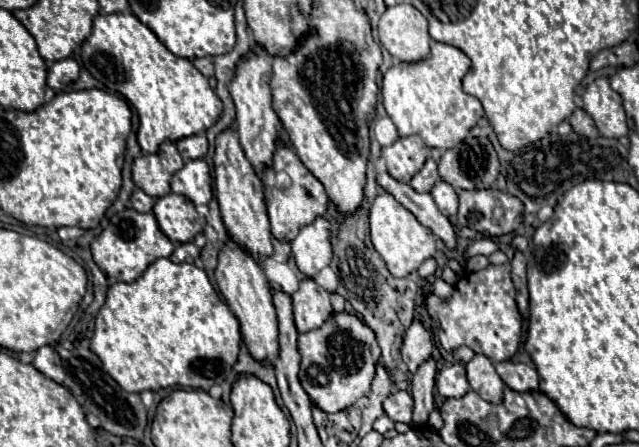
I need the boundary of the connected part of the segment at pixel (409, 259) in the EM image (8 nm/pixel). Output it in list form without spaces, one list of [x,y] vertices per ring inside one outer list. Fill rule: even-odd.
[[[382,192],[374,198],[372,208],[370,208],[370,238],[376,248],[376,252],[384,258],[388,270],[392,276],[402,278],[408,276],[410,272],[418,270],[418,266],[436,254],[436,236],[432,230],[422,226],[412,212],[408,212],[402,204],[394,200],[388,192]]]

